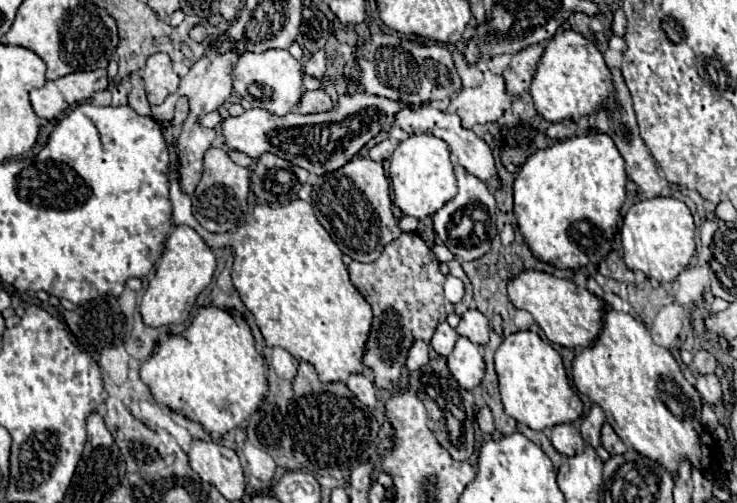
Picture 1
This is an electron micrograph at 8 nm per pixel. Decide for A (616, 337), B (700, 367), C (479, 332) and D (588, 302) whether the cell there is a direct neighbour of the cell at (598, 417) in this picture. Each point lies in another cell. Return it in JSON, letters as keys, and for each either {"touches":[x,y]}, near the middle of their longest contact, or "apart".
{"A":{"touches":[601,409]},"B":"apart","C":"apart","D":"apart"}

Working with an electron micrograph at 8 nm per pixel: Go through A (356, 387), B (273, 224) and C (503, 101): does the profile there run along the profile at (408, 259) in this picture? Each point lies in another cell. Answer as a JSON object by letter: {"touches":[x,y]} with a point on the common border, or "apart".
{"A":{"touches":[372,379]},"B":{"touches":[372,315]},"C":"apart"}

